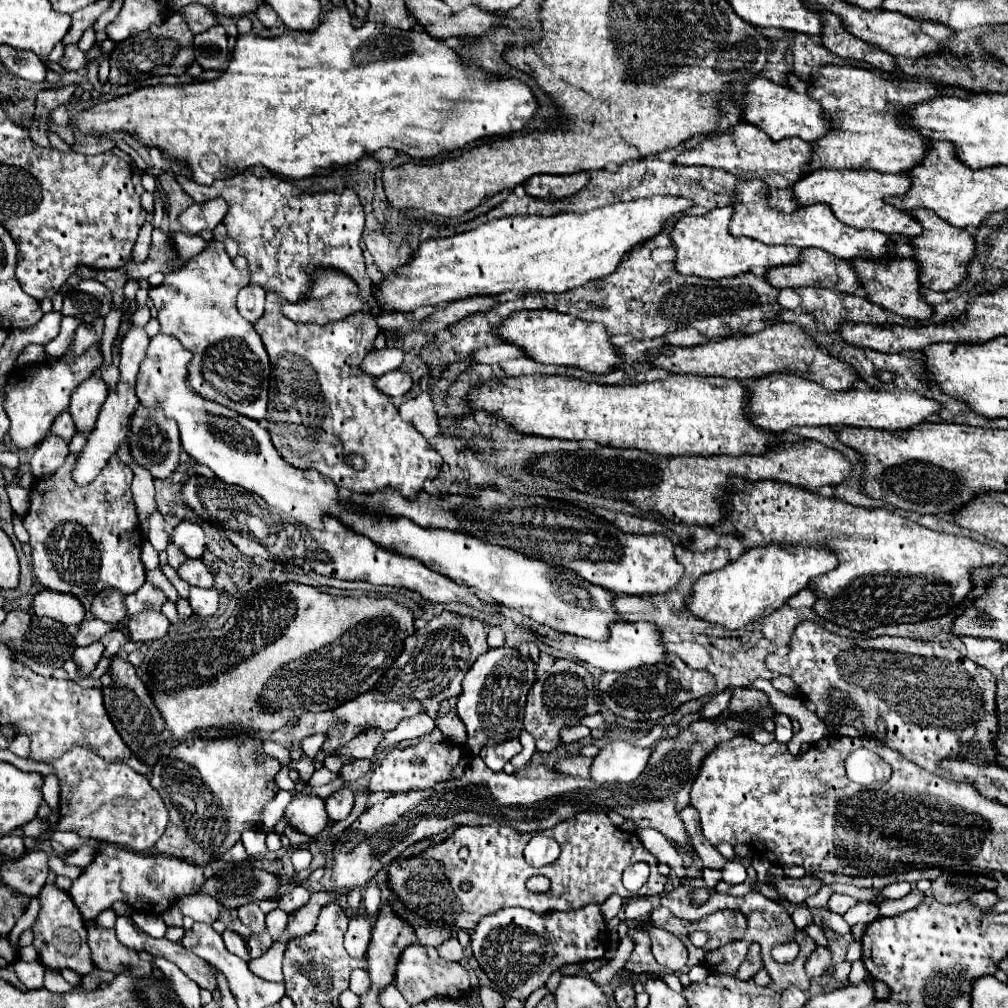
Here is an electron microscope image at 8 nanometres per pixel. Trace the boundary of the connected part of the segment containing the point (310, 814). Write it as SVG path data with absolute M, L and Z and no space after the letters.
M295 796L285 810L285 822L307 836L317 836L329 822L325 802L315 796Z

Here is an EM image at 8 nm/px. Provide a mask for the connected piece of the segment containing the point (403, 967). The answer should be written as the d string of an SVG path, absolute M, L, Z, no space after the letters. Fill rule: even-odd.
M419 926L415 930L417 942L407 946L397 962L397 972L395 972L395 986L399 988L399 992L405 996L405 1000L409 1004L413 1002L421 1002L423 998L431 998L431 996L443 996L443 998L469 998L473 988L471 988L471 976L467 972L467 968L463 968L459 962L449 962L449 960L431 960L427 956L427 948L429 946L441 946L441 942L447 942L451 938L451 930L445 926Z

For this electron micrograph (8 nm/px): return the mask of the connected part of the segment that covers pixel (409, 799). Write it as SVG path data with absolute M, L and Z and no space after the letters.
M727 718L725 722L719 720L697 720L693 722L687 730L683 730L679 736L675 738L667 738L661 740L649 760L649 768L641 774L641 778L637 778L637 782L625 784L625 786L601 786L593 780L585 780L585 778L577 778L577 776L569 776L563 774L551 766L545 764L531 764L527 766L527 770L523 772L515 772L515 774L505 774L495 772L491 768L485 766L485 762L481 758L473 758L467 772L461 778L455 778L451 782L441 782L437 784L433 790L411 790L405 794L395 794L395 796L387 796L383 802L373 804L371 808L367 808L343 834L341 840L335 844L333 848L333 872L331 872L331 882L335 884L335 888L359 888L359 886L367 886L367 882L379 872L383 870L389 862L397 860L401 856L401 852L411 846L417 840L435 836L439 832L443 832L449 826L459 826L459 824L469 824L469 826L481 826L481 824L505 824L511 826L513 830L517 828L519 832L539 832L539 830L547 830L553 828L555 824L569 820L573 816L577 816L579 812L585 810L601 810L601 812L609 812L609 810L617 810L623 818L633 820L639 828L655 828L661 834L665 834L669 840L675 840L677 846L685 848L687 852L693 852L683 822L679 818L679 812L689 804L689 790L691 784L699 772L699 764L705 758L705 754L709 754L709 750L715 748L715 744L721 744L725 740L731 740L737 734L747 734L751 728L751 724L741 722L737 718Z

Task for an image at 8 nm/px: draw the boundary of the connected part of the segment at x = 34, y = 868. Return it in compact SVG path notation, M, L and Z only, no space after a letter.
M33 850L19 860L5 860L1 866L3 882L25 896L37 896L37 892L43 890L47 876L47 854L39 850Z

